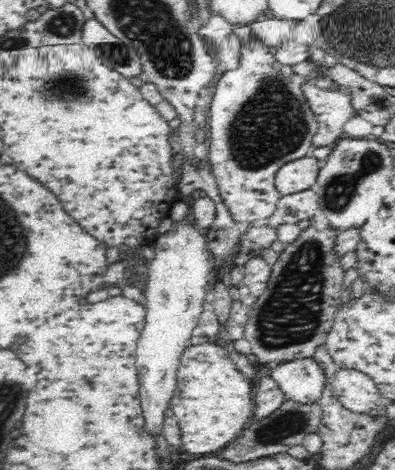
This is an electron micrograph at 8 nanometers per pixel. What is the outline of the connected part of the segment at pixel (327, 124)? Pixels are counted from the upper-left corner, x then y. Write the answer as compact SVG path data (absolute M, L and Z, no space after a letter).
M305 82L302 86L302 91L318 122L318 129L312 138L312 145L316 148L327 145L333 146L343 135L345 122L347 122L351 116L357 116L357 111L355 111L355 107L351 104L351 91L349 87L339 85L338 89L322 89L317 87L315 83Z

